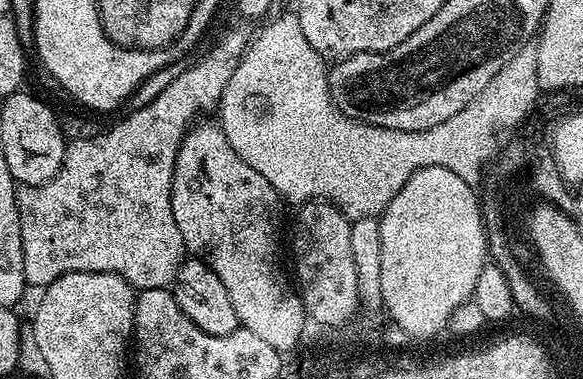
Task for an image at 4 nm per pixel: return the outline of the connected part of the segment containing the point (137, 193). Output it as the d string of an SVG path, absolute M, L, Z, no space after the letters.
M229 31L198 63L190 65L186 71L181 71L150 103L142 105L138 111L130 113L126 119L121 119L113 128L106 130L99 136L91 137L90 140L75 140L70 142L65 149L63 165L51 177L39 187L22 186L17 192L17 204L19 205L19 225L23 233L23 273L26 284L30 288L44 289L59 277L67 273L79 273L80 271L90 271L91 273L115 273L123 277L137 291L146 291L156 287L168 288L177 277L177 271L181 268L183 260L187 255L187 248L183 241L183 233L179 233L179 225L175 225L175 213L171 213L171 189L173 188L173 174L175 173L175 161L181 148L181 143L185 139L185 134L189 128L194 126L195 120L204 111L209 111L220 104L223 93L227 89L227 81L231 81L231 73L239 65L242 55L245 53L247 38L241 31Z

